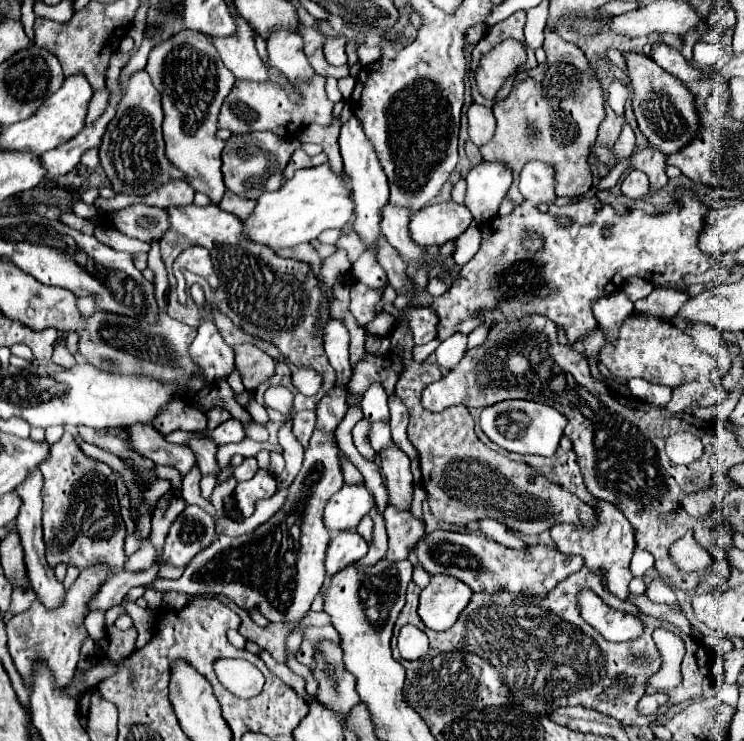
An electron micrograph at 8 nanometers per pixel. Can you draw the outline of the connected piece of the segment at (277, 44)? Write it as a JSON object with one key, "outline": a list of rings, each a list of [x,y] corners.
{"outline":[[[278,29],[272,31],[272,37],[266,39],[268,61],[272,67],[282,71],[290,81],[298,81],[312,75],[312,67],[304,55],[304,41],[300,35]]]}

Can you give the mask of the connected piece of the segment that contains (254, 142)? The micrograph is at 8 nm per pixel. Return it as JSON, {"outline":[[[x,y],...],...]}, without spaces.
{"outline":[[[274,133],[232,135],[222,151],[222,173],[226,187],[246,199],[258,199],[266,191],[276,191],[282,185],[282,171],[294,153],[294,141]]]}

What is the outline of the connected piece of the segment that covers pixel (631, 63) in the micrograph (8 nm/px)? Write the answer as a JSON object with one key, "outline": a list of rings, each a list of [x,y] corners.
{"outline":[[[624,53],[624,59],[626,59],[626,75],[634,89],[632,107],[640,131],[654,149],[664,151],[666,155],[680,151],[684,145],[690,143],[690,139],[698,131],[698,113],[694,107],[694,95],[688,91],[688,87],[680,83],[680,79],[666,73],[650,57]]]}

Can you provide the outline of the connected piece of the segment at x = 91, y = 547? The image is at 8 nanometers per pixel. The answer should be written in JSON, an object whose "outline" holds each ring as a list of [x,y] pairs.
{"outline":[[[64,433],[64,437],[50,445],[48,457],[40,463],[40,471],[44,473],[44,489],[42,489],[42,497],[44,497],[44,543],[46,543],[46,561],[56,567],[58,563],[66,563],[66,565],[74,565],[78,569],[84,567],[92,567],[96,563],[106,565],[110,571],[118,571],[124,565],[124,537],[126,537],[126,529],[124,529],[124,521],[120,515],[120,507],[118,507],[118,497],[116,497],[116,487],[114,487],[114,473],[106,463],[94,461],[90,457],[86,457],[74,437],[70,433]]]}

